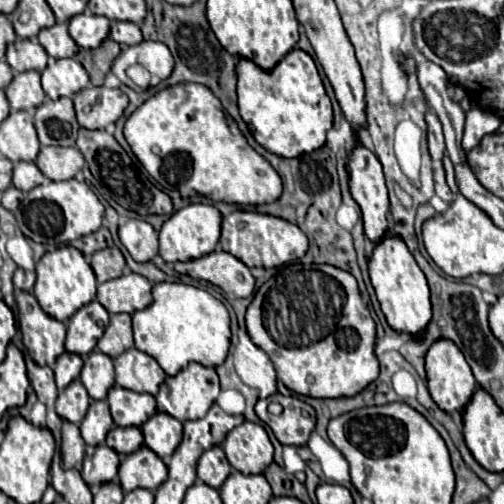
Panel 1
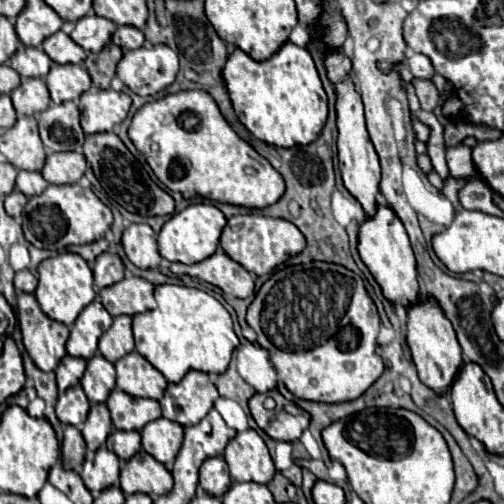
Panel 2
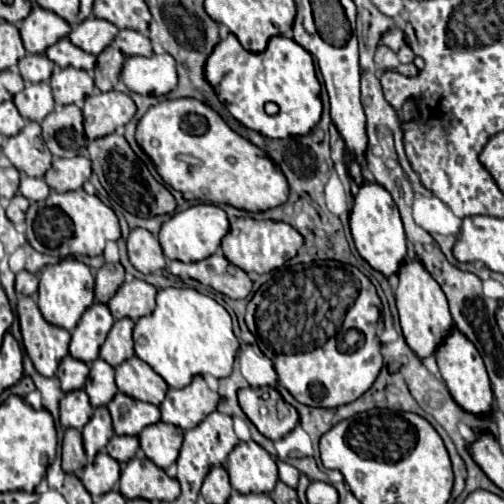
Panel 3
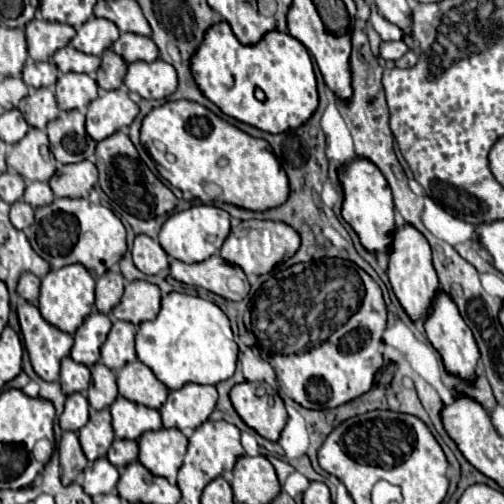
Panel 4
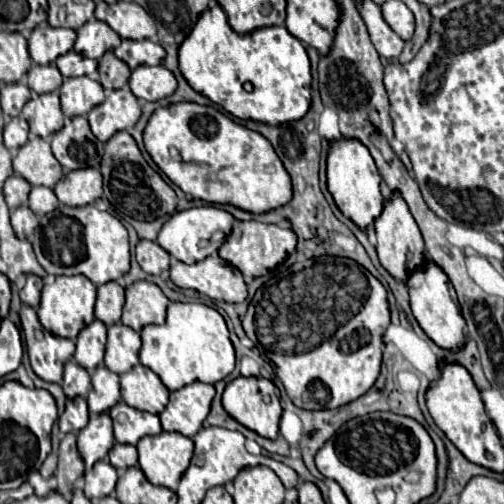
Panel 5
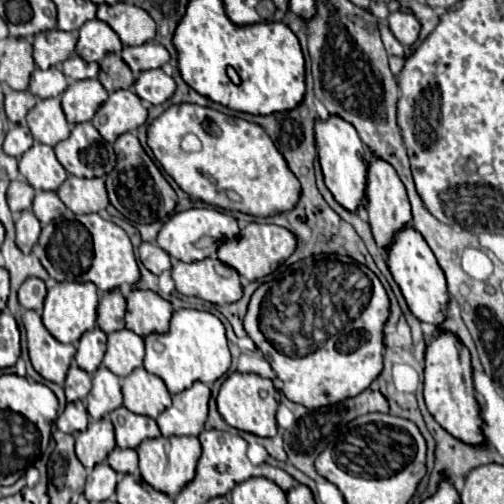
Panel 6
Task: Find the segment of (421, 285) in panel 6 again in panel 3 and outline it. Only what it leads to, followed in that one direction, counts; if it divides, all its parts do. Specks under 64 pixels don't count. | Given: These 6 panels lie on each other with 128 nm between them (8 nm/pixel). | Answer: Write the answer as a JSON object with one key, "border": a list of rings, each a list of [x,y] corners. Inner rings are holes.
{"border":[[[452,328],[452,336],[448,336],[448,340],[444,340],[444,348],[440,348],[440,352],[436,352],[436,362],[440,368],[440,374],[454,398],[454,402],[474,414],[474,416],[494,416],[494,396],[492,396],[492,388],[490,388],[490,380],[484,368],[484,362],[478,354],[478,350],[474,348],[474,344],[470,340],[464,340],[464,336],[460,336],[460,332],[456,332],[456,328]]]}

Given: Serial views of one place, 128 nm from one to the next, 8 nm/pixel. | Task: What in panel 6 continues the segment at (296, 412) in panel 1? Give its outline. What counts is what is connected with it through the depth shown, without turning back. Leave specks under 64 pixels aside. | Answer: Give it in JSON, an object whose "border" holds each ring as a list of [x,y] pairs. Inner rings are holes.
{"border":[[[232,372],[226,382],[220,388],[218,394],[218,412],[224,416],[224,420],[244,432],[252,432],[256,436],[276,436],[276,410],[278,410],[278,400],[276,400],[276,388],[272,386],[270,380],[264,380],[256,374],[240,374]]]}

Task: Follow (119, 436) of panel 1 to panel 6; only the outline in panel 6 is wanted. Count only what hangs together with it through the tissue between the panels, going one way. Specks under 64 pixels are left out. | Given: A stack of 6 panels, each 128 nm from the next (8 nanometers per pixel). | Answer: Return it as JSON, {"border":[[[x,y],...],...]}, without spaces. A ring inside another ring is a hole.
{"border":[[[114,448],[108,454],[108,464],[122,474],[132,474],[138,470],[138,456],[132,448]]]}

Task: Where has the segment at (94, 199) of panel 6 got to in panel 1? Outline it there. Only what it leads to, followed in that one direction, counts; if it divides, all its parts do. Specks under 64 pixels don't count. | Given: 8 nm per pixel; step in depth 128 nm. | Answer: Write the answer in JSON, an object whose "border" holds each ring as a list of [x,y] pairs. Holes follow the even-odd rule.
{"border":[[[42,146],[36,158],[36,166],[42,170],[44,176],[50,180],[70,180],[78,170],[84,166],[84,156],[78,148],[48,148]]]}

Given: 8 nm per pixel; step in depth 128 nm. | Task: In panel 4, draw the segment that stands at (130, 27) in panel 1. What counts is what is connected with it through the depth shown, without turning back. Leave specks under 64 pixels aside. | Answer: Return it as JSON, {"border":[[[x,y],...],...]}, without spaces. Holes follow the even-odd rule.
{"border":[[[130,32],[120,34],[120,38],[112,44],[112,50],[116,54],[120,54],[126,62],[134,62],[134,60],[152,62],[158,58],[158,48],[152,42],[152,38],[140,36],[140,34],[130,34]]]}

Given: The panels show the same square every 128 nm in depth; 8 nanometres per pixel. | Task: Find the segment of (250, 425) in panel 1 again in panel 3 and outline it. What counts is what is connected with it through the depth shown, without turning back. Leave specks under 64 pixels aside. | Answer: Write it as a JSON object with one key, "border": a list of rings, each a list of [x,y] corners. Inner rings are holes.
{"border":[[[254,440],[240,442],[228,454],[226,470],[230,484],[238,492],[270,492],[278,480],[278,468],[272,456]]]}

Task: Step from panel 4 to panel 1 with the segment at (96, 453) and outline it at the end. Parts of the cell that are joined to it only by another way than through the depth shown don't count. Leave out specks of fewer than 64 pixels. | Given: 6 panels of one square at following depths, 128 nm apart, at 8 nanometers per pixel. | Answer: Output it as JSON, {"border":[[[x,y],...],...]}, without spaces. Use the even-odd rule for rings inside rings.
{"border":[[[92,400],[84,420],[80,422],[80,432],[90,446],[98,446],[104,442],[108,430],[112,426],[112,416],[106,400]]]}

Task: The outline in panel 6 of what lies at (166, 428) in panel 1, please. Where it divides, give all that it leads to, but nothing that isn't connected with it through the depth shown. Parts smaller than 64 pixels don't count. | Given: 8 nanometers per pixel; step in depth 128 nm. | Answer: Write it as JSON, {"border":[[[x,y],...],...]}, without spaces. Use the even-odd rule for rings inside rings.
{"border":[[[160,436],[160,438],[152,438],[152,440],[144,440],[138,448],[138,458],[140,458],[140,472],[142,478],[156,490],[166,492],[168,496],[174,496],[176,492],[180,492],[182,486],[186,486],[196,472],[196,462],[200,456],[200,442],[196,436]],[[166,456],[184,456],[184,462],[170,462],[170,458],[166,460]]]}

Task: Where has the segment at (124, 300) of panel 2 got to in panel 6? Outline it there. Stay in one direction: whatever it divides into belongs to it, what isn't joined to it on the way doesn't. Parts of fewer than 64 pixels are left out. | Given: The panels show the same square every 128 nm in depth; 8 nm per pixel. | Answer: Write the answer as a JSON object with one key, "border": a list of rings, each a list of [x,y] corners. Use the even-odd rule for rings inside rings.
{"border":[[[134,288],[128,296],[126,328],[138,336],[166,332],[172,318],[172,304],[152,290]]]}

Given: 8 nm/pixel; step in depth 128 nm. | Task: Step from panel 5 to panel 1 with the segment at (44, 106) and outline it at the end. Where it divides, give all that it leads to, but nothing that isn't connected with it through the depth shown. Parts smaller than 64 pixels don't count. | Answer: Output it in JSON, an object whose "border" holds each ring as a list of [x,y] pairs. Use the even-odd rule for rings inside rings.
{"border":[[[36,70],[14,72],[14,78],[4,92],[14,110],[32,110],[44,102],[40,74]]]}

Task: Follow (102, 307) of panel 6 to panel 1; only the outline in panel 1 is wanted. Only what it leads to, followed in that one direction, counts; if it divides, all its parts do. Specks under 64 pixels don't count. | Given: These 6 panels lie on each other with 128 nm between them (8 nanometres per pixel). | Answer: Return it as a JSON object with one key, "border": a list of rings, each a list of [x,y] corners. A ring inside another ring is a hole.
{"border":[[[112,246],[112,248],[94,252],[90,264],[92,264],[92,270],[94,270],[98,282],[104,282],[104,280],[118,278],[126,266],[126,260],[124,260],[122,252],[116,246]]]}

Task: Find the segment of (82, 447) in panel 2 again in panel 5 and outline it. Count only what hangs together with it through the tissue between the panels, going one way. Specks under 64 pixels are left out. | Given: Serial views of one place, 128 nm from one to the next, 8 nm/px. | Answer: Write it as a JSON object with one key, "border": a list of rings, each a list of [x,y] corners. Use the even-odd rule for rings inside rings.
{"border":[[[66,434],[60,442],[60,450],[58,450],[58,468],[56,468],[56,490],[62,496],[68,496],[72,492],[74,482],[82,476],[84,472],[84,462],[78,454],[76,448],[76,436],[74,434]]]}

